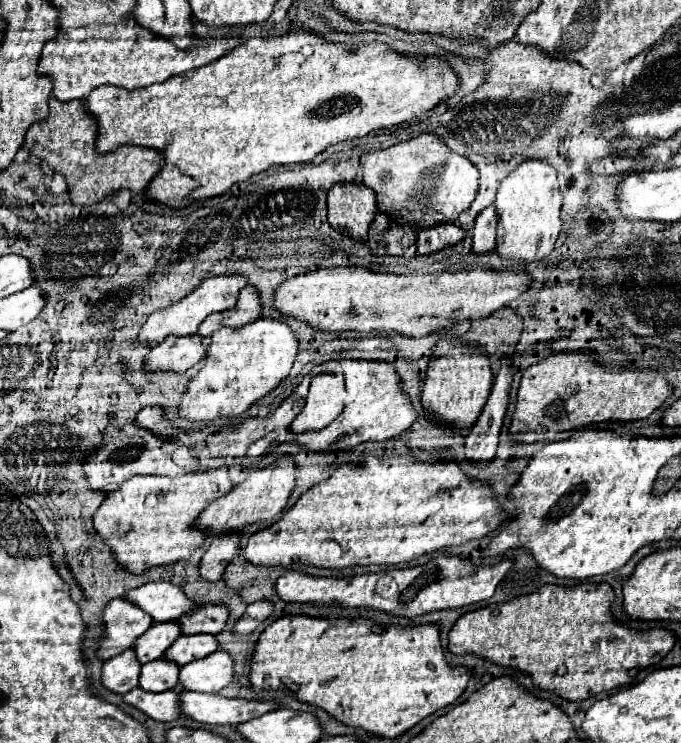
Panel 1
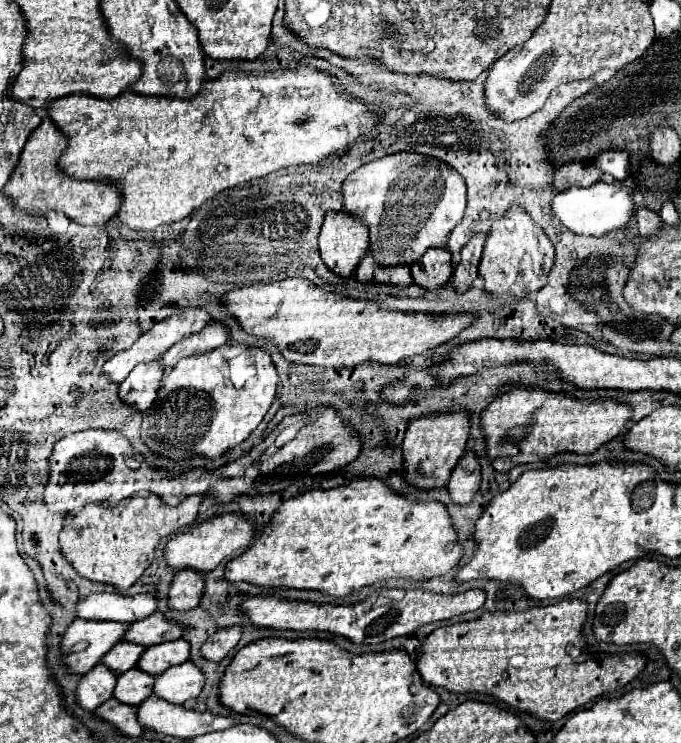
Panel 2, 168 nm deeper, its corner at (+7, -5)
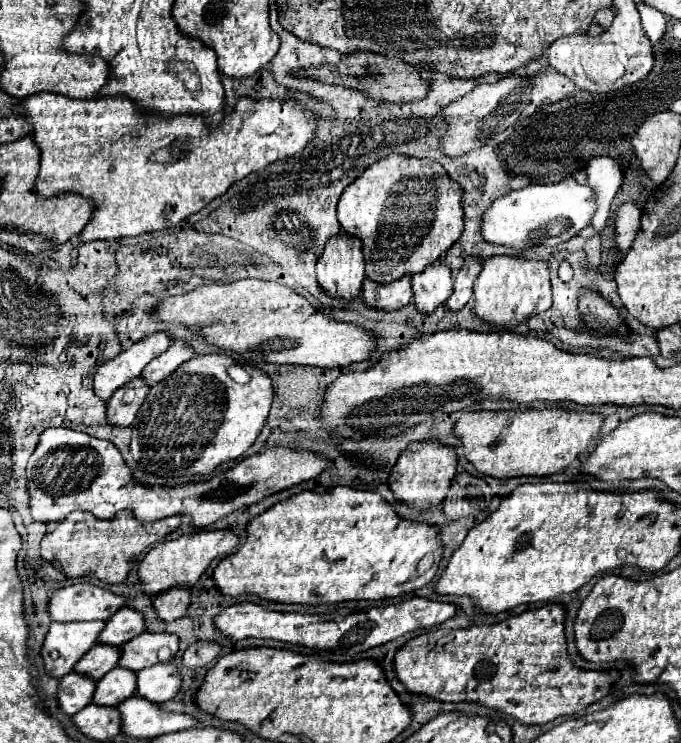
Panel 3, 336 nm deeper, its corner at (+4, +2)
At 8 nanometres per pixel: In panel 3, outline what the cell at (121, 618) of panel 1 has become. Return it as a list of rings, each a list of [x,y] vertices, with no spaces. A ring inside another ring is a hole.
[[[106,621],[52,623],[42,647],[46,673],[58,679],[68,675],[74,665],[98,643],[104,625]]]

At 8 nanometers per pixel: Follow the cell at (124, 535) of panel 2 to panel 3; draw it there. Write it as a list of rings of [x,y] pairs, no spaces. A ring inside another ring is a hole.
[[[76,509],[42,539],[40,555],[52,563],[56,561],[60,569],[66,573],[66,577],[84,578],[86,575],[92,579],[100,579],[104,583],[124,583],[134,559],[142,555],[144,549],[152,547],[154,543],[160,543],[168,533],[180,527],[180,523],[182,515],[142,523],[130,509],[120,511],[112,519],[98,519],[88,511]]]

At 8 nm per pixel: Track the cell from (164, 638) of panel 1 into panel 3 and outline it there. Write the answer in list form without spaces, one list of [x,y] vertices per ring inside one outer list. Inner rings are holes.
[[[100,643],[100,645],[94,645],[94,649],[90,649],[88,657],[84,657],[84,661],[80,661],[80,665],[76,665],[74,671],[90,675],[98,681],[108,671],[118,667],[118,661],[120,661],[120,647]]]

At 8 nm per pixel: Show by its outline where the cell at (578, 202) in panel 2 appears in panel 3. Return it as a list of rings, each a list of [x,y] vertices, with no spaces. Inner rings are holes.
[[[572,177],[560,183],[530,185],[512,191],[492,203],[482,215],[480,233],[490,243],[502,243],[518,251],[530,245],[560,245],[590,225],[596,211],[596,195],[590,185],[580,185]]]

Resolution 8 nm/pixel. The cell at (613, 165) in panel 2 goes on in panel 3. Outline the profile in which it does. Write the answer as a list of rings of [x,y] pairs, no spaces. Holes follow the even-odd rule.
[[[604,155],[604,157],[594,157],[586,165],[586,173],[588,173],[588,185],[596,189],[596,199],[598,199],[598,209],[596,217],[592,219],[592,225],[602,231],[610,215],[610,203],[618,187],[622,185],[622,171],[612,157]]]

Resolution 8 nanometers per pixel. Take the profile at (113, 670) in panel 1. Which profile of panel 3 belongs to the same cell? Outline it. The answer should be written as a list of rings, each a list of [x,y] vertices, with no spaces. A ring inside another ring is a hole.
[[[72,671],[72,673],[68,673],[68,677],[60,679],[58,703],[64,713],[76,715],[80,709],[84,709],[88,703],[92,703],[94,691],[96,691],[96,679]]]

